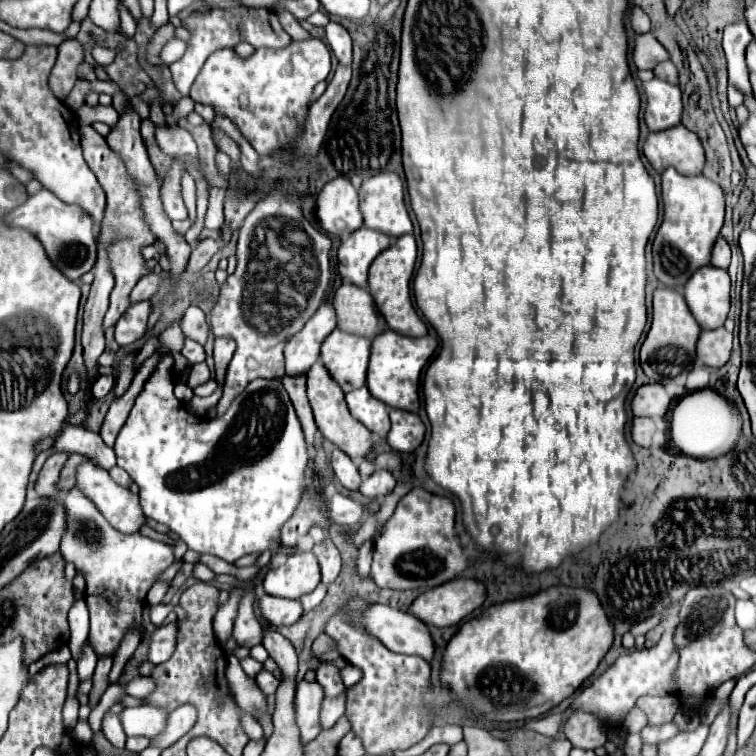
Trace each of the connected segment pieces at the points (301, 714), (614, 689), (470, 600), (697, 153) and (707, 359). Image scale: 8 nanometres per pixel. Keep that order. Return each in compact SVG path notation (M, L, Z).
M300 681L296 685L296 697L294 697L294 709L296 709L296 725L300 729L300 739L302 743L310 743L316 739L320 723L318 723L318 713L320 713L320 703L324 699L322 687L312 681Z
M668 629L658 645L652 649L642 649L642 651L632 651L620 655L614 665L610 665L600 677L596 677L588 687L584 687L578 693L578 709L592 713L592 715L606 715L610 725L616 725L628 709L634 707L636 699L640 695L664 695L670 693L672 689L672 673L678 663L678 651L672 643L672 629Z
M454 579L422 593L410 613L426 625L450 627L484 603L484 585L474 579Z
M684 125L650 133L642 145L642 153L658 173L674 167L682 175L698 175L704 167L702 143Z
M724 327L712 329L712 331L702 331L698 339L698 359L708 365L708 367L722 367L730 359L732 351L732 333L726 331Z

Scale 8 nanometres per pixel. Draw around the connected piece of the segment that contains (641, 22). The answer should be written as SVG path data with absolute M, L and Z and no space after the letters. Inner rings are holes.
M632 7L630 25L636 33L646 33L646 31L650 31L650 17L640 7Z

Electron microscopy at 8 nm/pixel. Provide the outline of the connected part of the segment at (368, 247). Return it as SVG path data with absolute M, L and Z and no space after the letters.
M360 227L358 231L348 233L338 249L338 271L342 279L366 287L368 285L368 267L390 245L390 237L376 229Z

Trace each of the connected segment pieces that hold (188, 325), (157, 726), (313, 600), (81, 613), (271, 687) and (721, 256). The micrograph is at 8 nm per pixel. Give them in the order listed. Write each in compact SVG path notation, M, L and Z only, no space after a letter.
M190 305L190 309L186 309L184 317L180 319L180 327L182 327L184 335L188 335L190 339L194 339L196 343L200 343L200 345L206 343L208 323L206 323L204 311L198 305Z
M140 705L134 709L124 709L120 713L120 723L128 737L142 735L142 737L156 737L166 725L166 713L152 705Z
M320 583L312 593L306 593L300 601L302 601L302 607L304 607L304 611L308 613L308 611L312 611L314 607L318 607L320 603L322 603L322 599L326 597L326 587Z
M78 599L76 605L72 605L68 621L70 621L70 631L72 631L68 645L70 645L70 651L72 651L72 659L78 661L80 647L88 637L88 607L86 607L84 599Z
M262 669L262 671L256 675L256 683L258 683L260 687L266 687L266 685L268 685L268 689L262 689L264 695L274 695L276 689L280 687L280 679L278 679L274 673L266 671L266 669Z
M724 237L716 239L710 263L716 265L716 267L720 267L720 269L728 269L728 265L730 265L730 245L726 243Z

